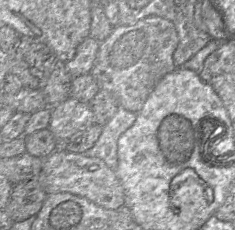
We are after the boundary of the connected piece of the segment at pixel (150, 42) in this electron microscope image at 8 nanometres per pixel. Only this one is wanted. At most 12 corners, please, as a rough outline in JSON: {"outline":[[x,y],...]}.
{"outline":[[174,24],[115,26],[90,74],[137,113],[167,73]]}

